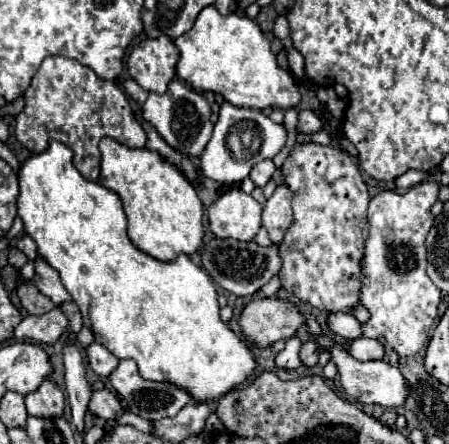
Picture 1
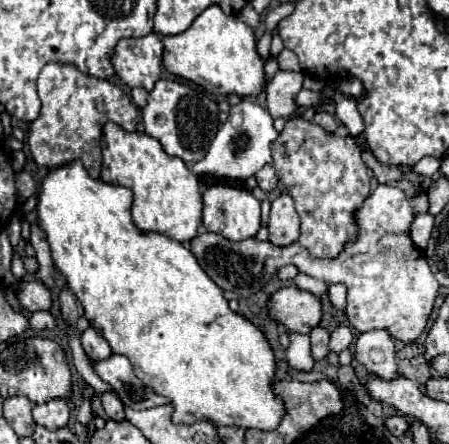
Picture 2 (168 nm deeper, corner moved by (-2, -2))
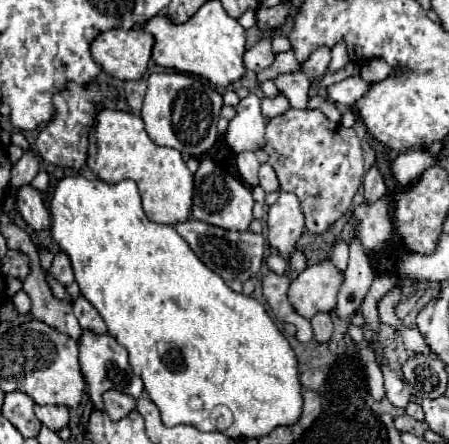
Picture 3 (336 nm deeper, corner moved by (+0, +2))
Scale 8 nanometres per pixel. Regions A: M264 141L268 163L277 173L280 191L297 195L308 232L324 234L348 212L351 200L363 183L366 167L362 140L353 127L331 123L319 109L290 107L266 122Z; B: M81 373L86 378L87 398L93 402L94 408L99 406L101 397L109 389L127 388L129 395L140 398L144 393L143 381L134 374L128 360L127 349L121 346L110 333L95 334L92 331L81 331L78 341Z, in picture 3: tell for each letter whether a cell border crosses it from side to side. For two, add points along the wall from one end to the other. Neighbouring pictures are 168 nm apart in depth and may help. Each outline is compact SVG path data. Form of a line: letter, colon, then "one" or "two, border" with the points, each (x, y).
A: one
B: one

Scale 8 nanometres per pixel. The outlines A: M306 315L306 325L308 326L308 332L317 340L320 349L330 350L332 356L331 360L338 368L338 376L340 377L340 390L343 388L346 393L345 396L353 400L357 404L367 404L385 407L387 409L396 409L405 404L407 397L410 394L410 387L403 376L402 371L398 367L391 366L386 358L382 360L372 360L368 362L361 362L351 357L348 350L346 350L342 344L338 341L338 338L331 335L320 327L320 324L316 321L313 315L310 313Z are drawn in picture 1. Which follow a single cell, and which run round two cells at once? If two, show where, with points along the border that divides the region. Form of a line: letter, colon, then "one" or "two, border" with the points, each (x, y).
A: one

